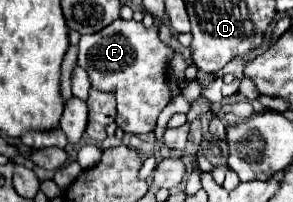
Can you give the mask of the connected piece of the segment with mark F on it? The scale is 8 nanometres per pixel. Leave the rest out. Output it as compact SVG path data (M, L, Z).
M114 20L104 30L80 38L78 66L82 66L92 82L92 88L102 92L116 92L118 116L116 124L128 134L152 134L158 114L172 100L166 84L166 66L172 48L158 40L158 24L146 28L136 20Z

